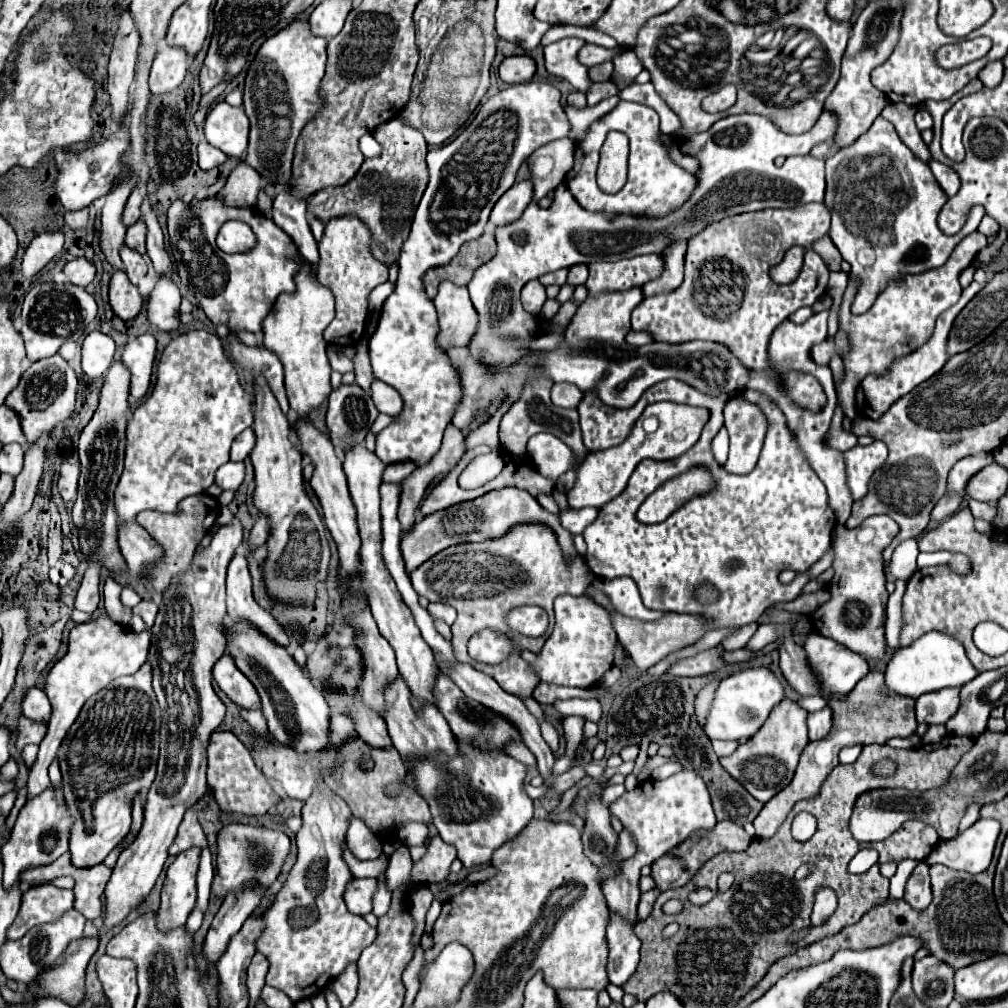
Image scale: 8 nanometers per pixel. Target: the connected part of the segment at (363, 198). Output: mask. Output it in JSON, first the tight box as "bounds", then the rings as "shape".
{"bounds":[307,117,429,263],"shape":[[[395,117],[377,127],[373,137],[383,145],[381,157],[365,159],[359,173],[345,185],[327,187],[309,197],[307,209],[315,213],[323,223],[343,213],[359,215],[373,231],[373,253],[383,263],[395,263],[403,241],[409,235],[411,219],[423,191],[427,189],[427,151],[429,145],[423,133],[405,123],[403,117]]]}

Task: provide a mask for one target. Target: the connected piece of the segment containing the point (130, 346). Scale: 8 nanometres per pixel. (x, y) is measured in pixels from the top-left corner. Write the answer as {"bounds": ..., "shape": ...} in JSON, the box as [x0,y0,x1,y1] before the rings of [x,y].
{"bounds":[123,333,157,399],"shape":[[[151,333],[135,337],[125,345],[123,363],[131,371],[131,395],[135,399],[145,397],[149,391],[155,355],[157,355],[157,339]]]}

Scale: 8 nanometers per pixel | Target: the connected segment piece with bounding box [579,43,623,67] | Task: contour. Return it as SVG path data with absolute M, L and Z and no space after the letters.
M587 43L587 45L579 51L579 61L581 61L585 67L593 67L593 65L599 65L599 63L603 63L603 61L611 61L611 59L617 57L621 51L623 51L623 49L605 49L605 47Z

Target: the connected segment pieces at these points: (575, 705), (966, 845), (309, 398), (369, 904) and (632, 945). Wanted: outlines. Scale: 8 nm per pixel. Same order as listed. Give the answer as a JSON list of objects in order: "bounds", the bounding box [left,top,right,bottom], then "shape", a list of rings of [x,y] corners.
[{"bounds":[555,699,601,723],"shape":[[[567,699],[567,701],[555,701],[555,709],[563,715],[563,717],[569,717],[569,715],[577,715],[577,717],[583,717],[587,721],[593,721],[593,723],[599,723],[601,719],[601,703],[599,701],[593,701],[593,699]]]},{"bounds":[923,819,1001,873],"shape":[[[979,819],[975,825],[965,829],[959,837],[939,843],[923,859],[927,865],[943,863],[947,867],[967,871],[967,873],[983,873],[993,857],[993,849],[1001,831],[1001,823],[995,819]]]},{"bounds":[263,263,333,417],"shape":[[[307,263],[295,277],[297,291],[293,295],[279,295],[271,313],[263,321],[263,345],[271,349],[283,363],[285,369],[285,389],[289,397],[289,405],[297,411],[299,417],[309,417],[317,411],[329,397],[331,383],[329,373],[331,365],[327,359],[327,341],[323,339],[323,329],[333,321],[333,295],[329,289],[321,287]]]},{"bounds":[343,879,377,915],"shape":[[[353,879],[343,895],[347,909],[355,915],[367,915],[373,911],[373,895],[377,891],[377,879]]]},{"bounds":[607,913,641,987],"shape":[[[613,913],[607,925],[607,941],[609,941],[609,965],[607,965],[609,981],[621,987],[637,971],[641,943],[635,937],[633,929]]]}]

